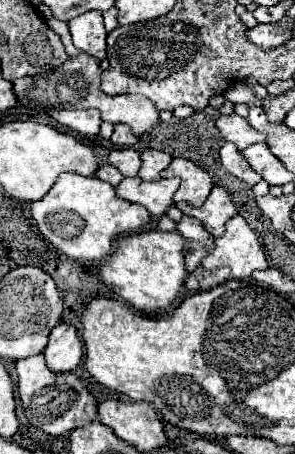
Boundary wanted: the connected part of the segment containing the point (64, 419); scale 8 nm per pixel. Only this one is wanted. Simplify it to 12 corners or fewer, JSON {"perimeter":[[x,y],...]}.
{"perimeter":[[44,354],[16,362],[24,414],[60,436],[96,418],[96,398]]}

